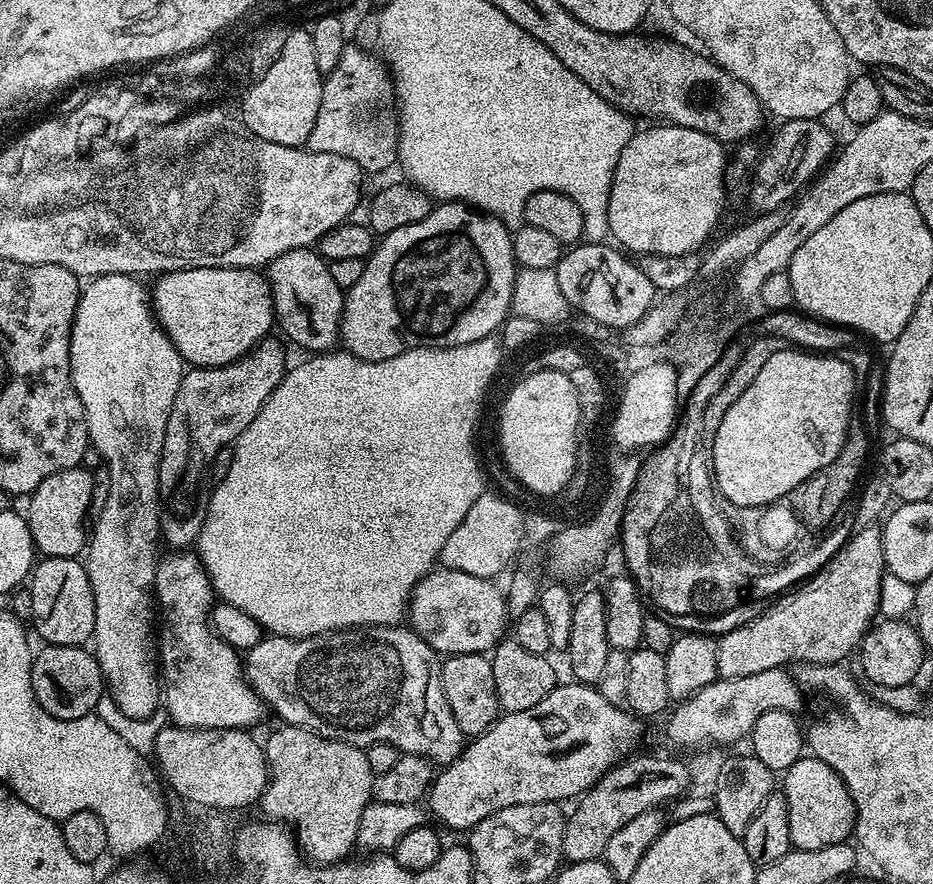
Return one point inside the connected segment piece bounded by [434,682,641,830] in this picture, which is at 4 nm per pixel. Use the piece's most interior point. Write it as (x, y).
(560, 748)

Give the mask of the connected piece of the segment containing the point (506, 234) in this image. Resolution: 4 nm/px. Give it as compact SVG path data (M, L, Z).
M440 202L432 209L432 213L422 222L414 226L402 226L402 230L394 230L389 236L383 237L373 247L370 255L364 260L362 278L347 289L344 297L344 313L340 319L340 340L343 347L360 360L385 360L398 354L408 352L411 348L453 348L470 342L489 339L492 331L499 329L512 312L512 295L516 285L518 265L512 249L513 233L509 225L496 217L487 215L479 210L473 210L459 202Z

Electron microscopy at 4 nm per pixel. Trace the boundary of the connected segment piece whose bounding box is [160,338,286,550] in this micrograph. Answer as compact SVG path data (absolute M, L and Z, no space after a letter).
M265 338L247 352L241 360L230 362L226 366L217 368L189 367L184 373L182 382L178 386L178 394L174 398L172 413L166 424L162 458L160 459L160 531L163 543L169 544L169 549L184 550L195 545L200 539L200 531L204 525L202 509L206 504L206 488L204 492L204 475L208 468L213 467L220 448L235 445L236 440L254 422L258 410L270 398L270 394L280 385L280 379L285 374L284 348L273 338Z

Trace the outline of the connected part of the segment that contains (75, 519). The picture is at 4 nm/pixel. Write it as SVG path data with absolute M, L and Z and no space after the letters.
M81 466L67 468L61 472L50 474L27 497L28 512L26 519L32 535L32 543L36 545L41 557L70 556L79 557L86 548L86 526L84 519L89 519L88 507L91 500L92 473Z

